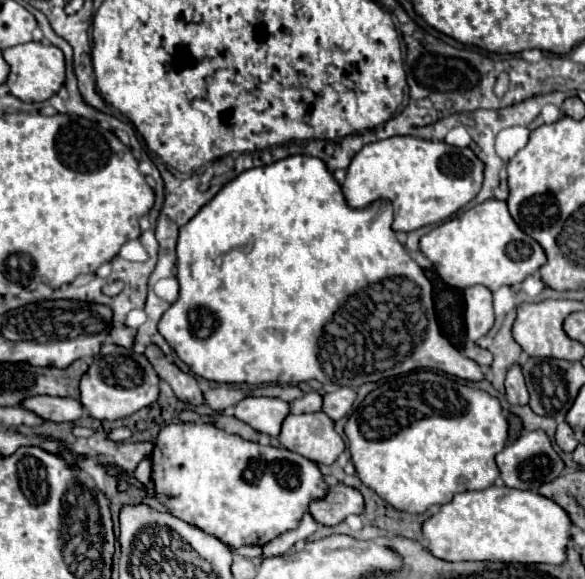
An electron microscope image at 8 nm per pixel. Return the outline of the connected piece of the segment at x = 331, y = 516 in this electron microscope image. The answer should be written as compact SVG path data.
M338 483L330 485L322 499L314 499L308 511L322 525L338 525L352 513L360 515L364 511L364 499L358 489Z

